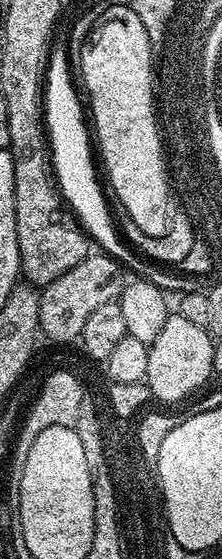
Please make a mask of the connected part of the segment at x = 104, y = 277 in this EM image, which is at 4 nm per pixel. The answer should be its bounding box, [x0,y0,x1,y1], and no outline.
[39,252,124,343]

